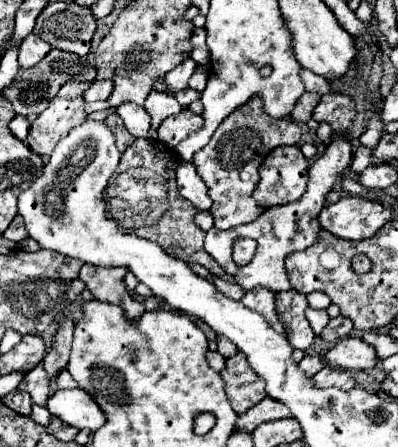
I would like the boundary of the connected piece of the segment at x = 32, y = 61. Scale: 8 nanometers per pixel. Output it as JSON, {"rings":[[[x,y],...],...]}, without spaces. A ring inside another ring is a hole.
{"rings":[[[28,35],[22,43],[20,43],[20,49],[18,49],[18,61],[20,61],[20,67],[34,67],[38,61],[44,59],[44,55],[50,51],[52,47],[42,41],[40,37],[36,35]]]}

